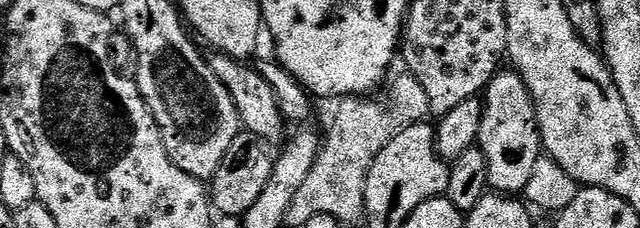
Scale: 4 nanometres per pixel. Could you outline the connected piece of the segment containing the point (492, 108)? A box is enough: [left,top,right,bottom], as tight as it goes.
[478,68,542,196]

